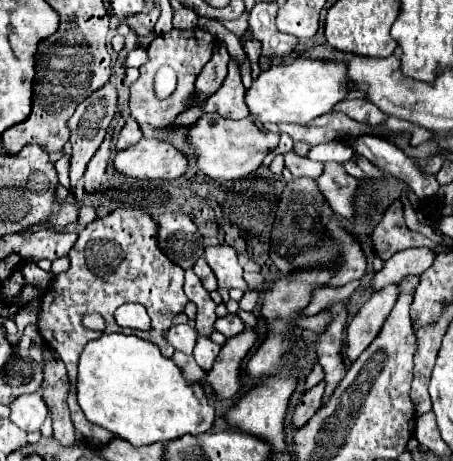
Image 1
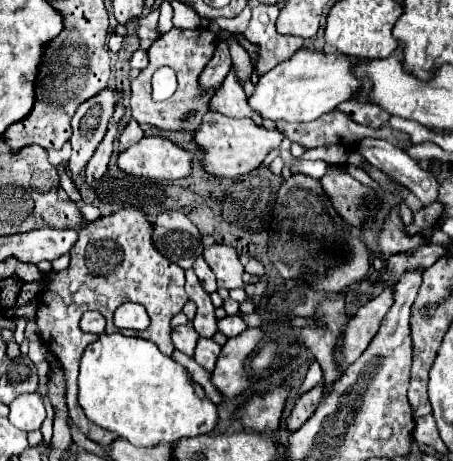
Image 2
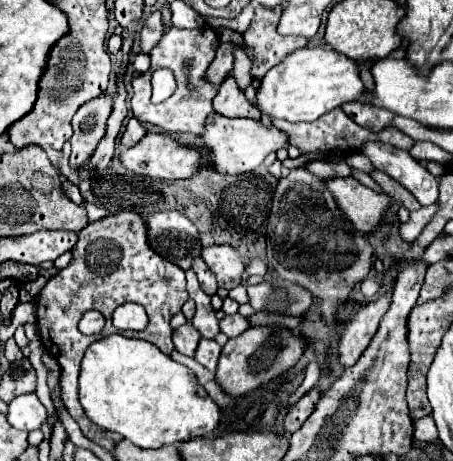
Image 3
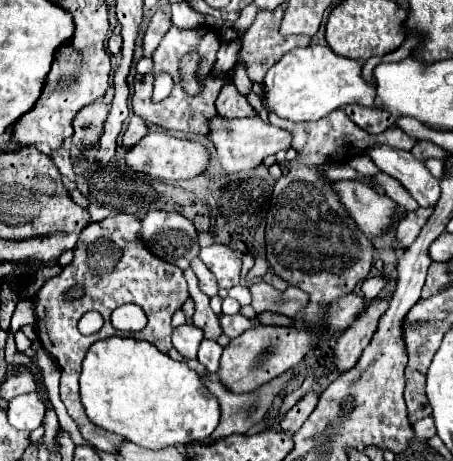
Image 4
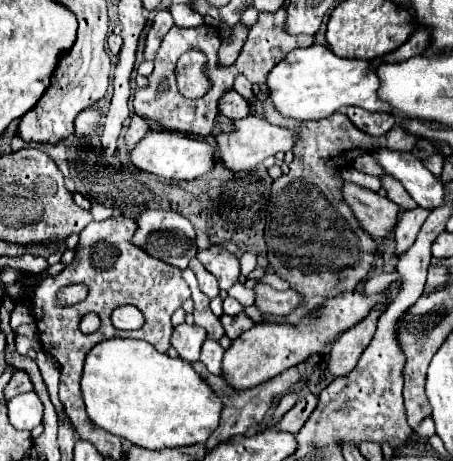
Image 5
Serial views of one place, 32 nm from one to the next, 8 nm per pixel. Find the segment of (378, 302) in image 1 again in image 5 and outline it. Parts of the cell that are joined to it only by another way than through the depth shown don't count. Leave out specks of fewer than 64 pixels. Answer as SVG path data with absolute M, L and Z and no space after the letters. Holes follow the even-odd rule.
M372 310L372 314L368 314L362 322L358 322L356 326L340 334L338 340L332 344L330 358L328 358L328 370L334 378L346 376L346 372L354 370L354 366L360 360L362 350L370 344L374 336L376 322L382 312L384 310Z

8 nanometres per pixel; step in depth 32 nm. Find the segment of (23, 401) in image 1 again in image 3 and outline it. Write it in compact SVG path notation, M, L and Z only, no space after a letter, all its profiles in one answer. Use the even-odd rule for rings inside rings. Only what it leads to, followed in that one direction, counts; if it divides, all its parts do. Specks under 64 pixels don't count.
M34 392L16 396L16 400L12 400L8 406L8 422L18 430L36 430L46 420L46 408Z

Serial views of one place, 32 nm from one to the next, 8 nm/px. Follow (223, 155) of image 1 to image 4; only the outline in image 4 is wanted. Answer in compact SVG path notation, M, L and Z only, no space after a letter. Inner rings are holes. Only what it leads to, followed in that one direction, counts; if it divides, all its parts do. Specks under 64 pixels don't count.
M216 116L210 120L210 140L216 146L216 156L220 166L226 172L242 172L252 170L262 164L266 156L272 156L280 150L288 150L292 146L292 134L288 130L282 130L278 126L272 126L258 116L254 118L238 118L238 120L226 120L222 116Z

